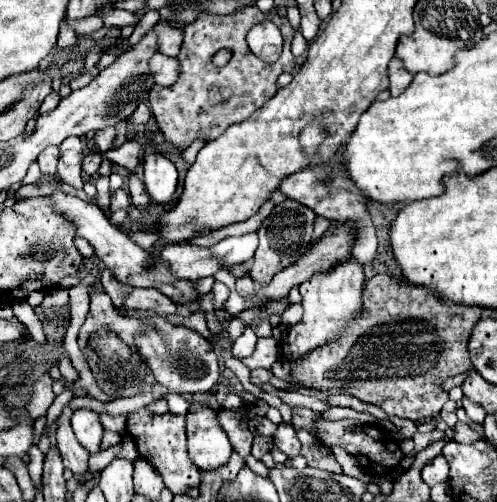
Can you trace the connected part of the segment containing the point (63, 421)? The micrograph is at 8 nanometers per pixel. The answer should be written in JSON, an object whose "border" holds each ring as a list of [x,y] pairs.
{"border":[[[66,406],[64,412],[58,418],[58,432],[56,432],[58,448],[60,448],[60,456],[62,456],[64,468],[68,468],[80,484],[86,484],[92,478],[90,468],[88,468],[88,456],[90,454],[76,440],[74,432],[70,428],[70,416],[72,416],[72,410]]]}

